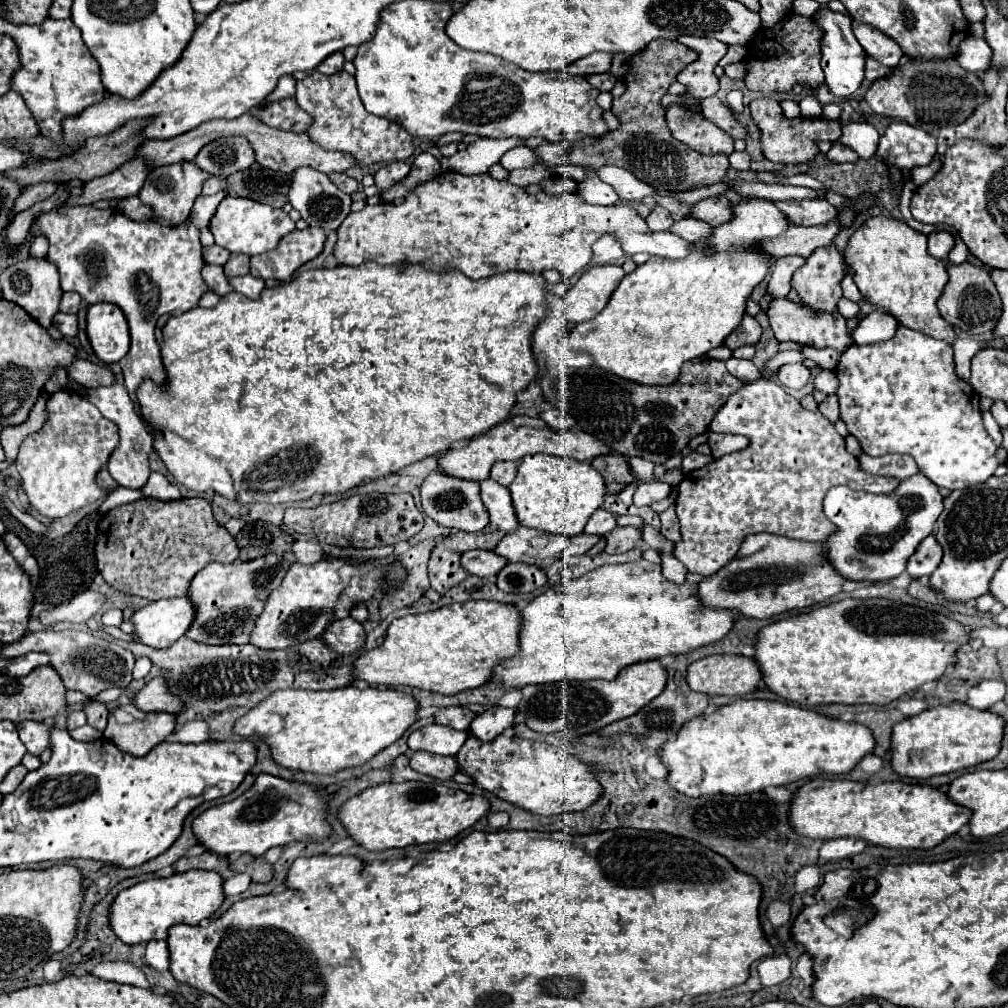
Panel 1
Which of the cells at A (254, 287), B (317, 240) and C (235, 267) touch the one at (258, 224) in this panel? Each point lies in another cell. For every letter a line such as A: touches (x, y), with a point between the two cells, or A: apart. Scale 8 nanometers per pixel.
A: apart
B: touches (275, 247)
C: touches (240, 253)

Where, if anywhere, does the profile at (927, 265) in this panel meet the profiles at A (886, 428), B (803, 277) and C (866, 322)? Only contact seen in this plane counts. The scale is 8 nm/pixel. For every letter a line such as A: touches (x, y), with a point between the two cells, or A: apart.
A: touches (925, 333)
B: touches (845, 261)
C: touches (890, 315)

